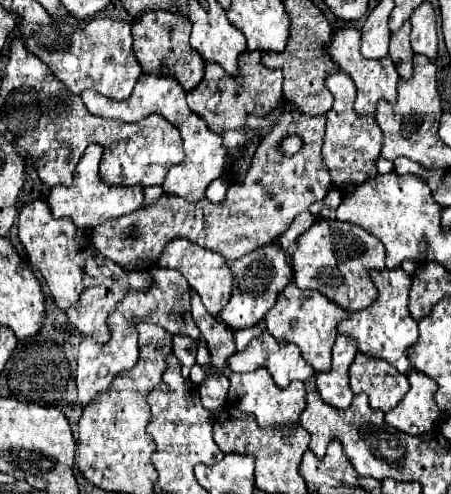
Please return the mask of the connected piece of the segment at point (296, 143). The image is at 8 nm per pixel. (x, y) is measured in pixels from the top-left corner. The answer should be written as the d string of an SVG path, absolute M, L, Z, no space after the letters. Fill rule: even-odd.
M295 133L285 135L285 137L277 143L277 151L279 151L281 155L295 155L295 153L299 153L301 147L303 147L303 139L301 139L299 135L295 135Z

